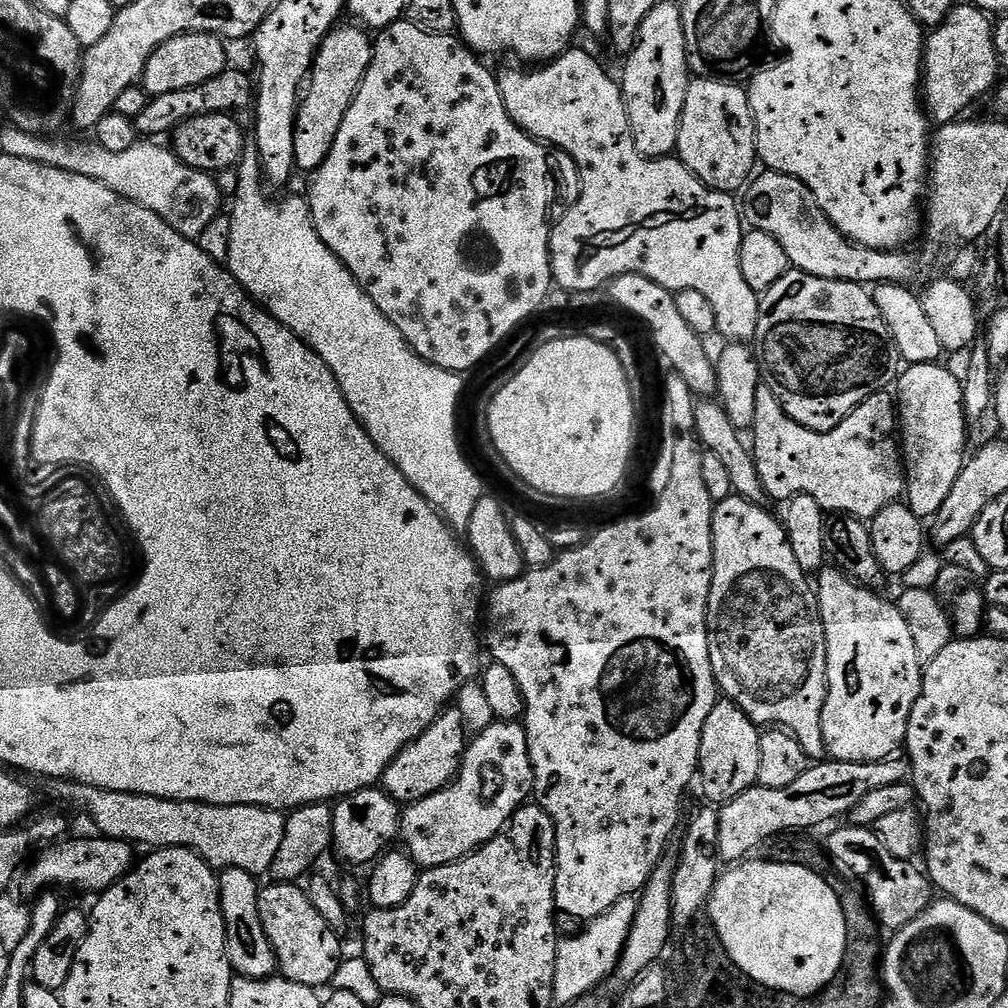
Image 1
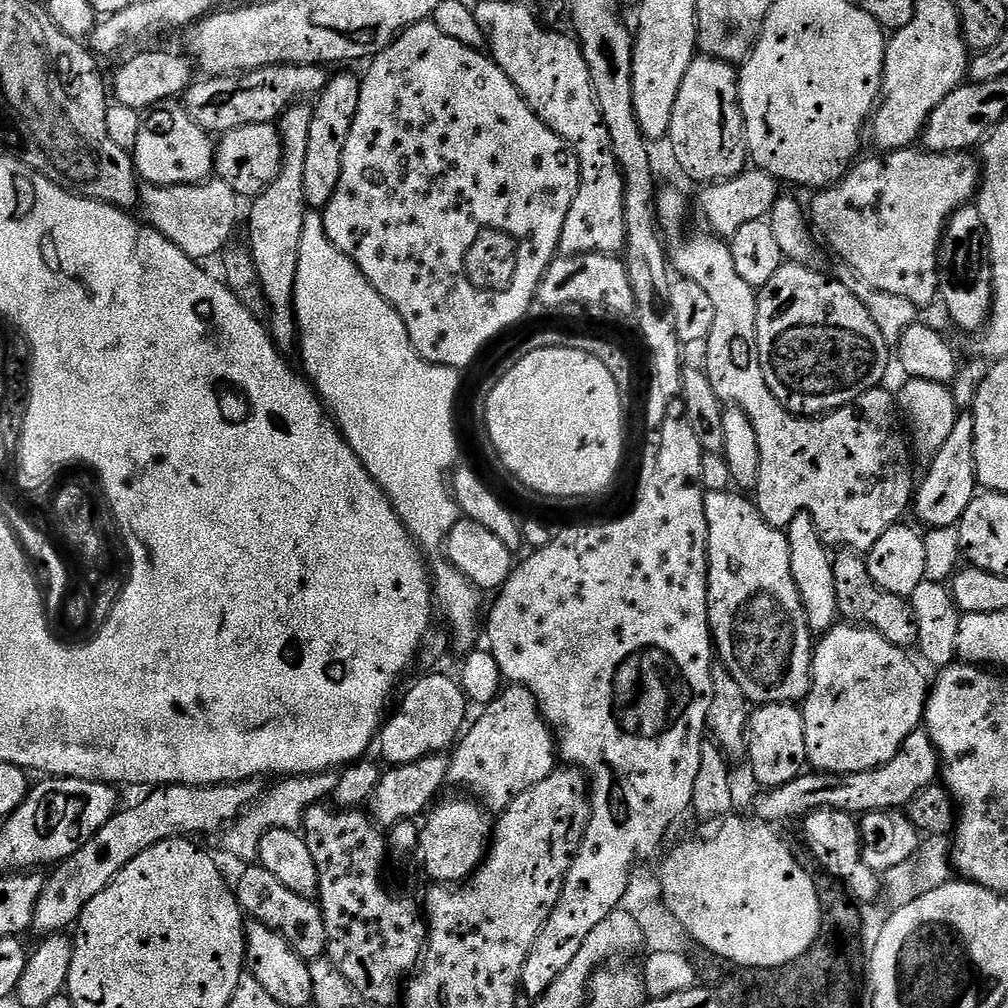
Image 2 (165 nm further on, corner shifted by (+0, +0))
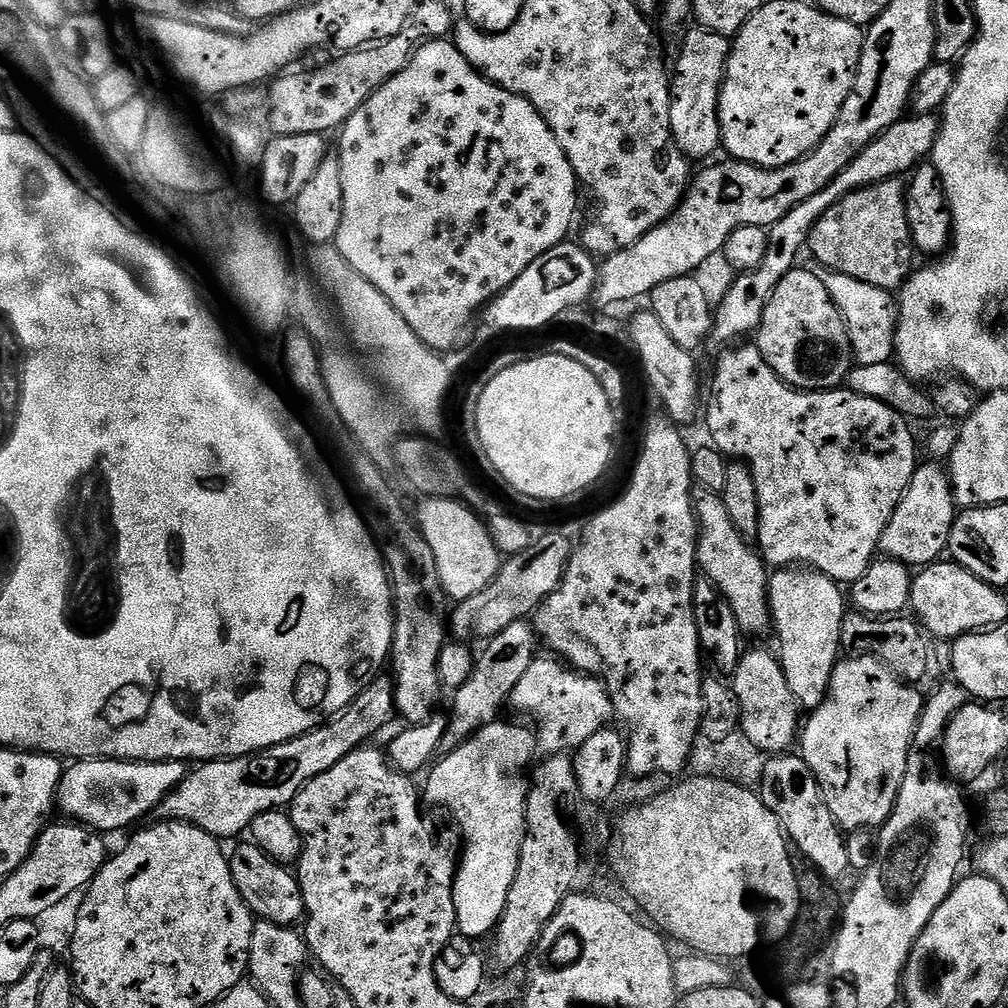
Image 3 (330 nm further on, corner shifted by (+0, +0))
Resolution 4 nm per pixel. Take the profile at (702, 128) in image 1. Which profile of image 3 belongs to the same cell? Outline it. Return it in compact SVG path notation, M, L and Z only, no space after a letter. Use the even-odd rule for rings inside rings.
M693 26L684 36L680 57L674 60L674 75L671 77L672 133L689 161L704 160L722 148L720 139L720 91L724 85L724 72L732 53L732 40L712 32L709 28Z

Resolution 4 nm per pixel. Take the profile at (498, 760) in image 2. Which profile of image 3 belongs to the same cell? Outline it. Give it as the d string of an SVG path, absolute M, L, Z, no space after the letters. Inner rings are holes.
M544 654L537 655L530 662L526 674L522 674L518 686L514 686L510 708L533 720L536 750L541 757L575 753L590 734L598 734L598 730L609 727L614 720L612 700L600 677L578 672L559 659Z

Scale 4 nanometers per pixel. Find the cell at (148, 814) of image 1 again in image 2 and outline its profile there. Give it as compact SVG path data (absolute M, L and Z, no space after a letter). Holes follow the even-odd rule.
M329 770L315 772L309 776L294 776L281 779L272 789L265 791L260 799L248 808L233 823L223 829L224 848L232 856L237 856L244 862L252 862L259 857L262 834L277 828L278 830L296 830L303 825L304 815L315 804L327 801L333 790L338 786L340 772Z

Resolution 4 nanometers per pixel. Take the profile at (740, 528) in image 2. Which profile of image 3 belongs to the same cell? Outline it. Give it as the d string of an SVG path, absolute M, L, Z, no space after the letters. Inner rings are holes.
M697 487L694 503L698 525L696 563L699 571L712 580L714 586L718 586L718 590L730 602L730 610L734 610L734 618L738 618L741 633L745 637L762 635L764 631L772 628L772 612L768 609L770 572L761 553L744 539L734 522L730 522L730 514L726 514L721 493Z

